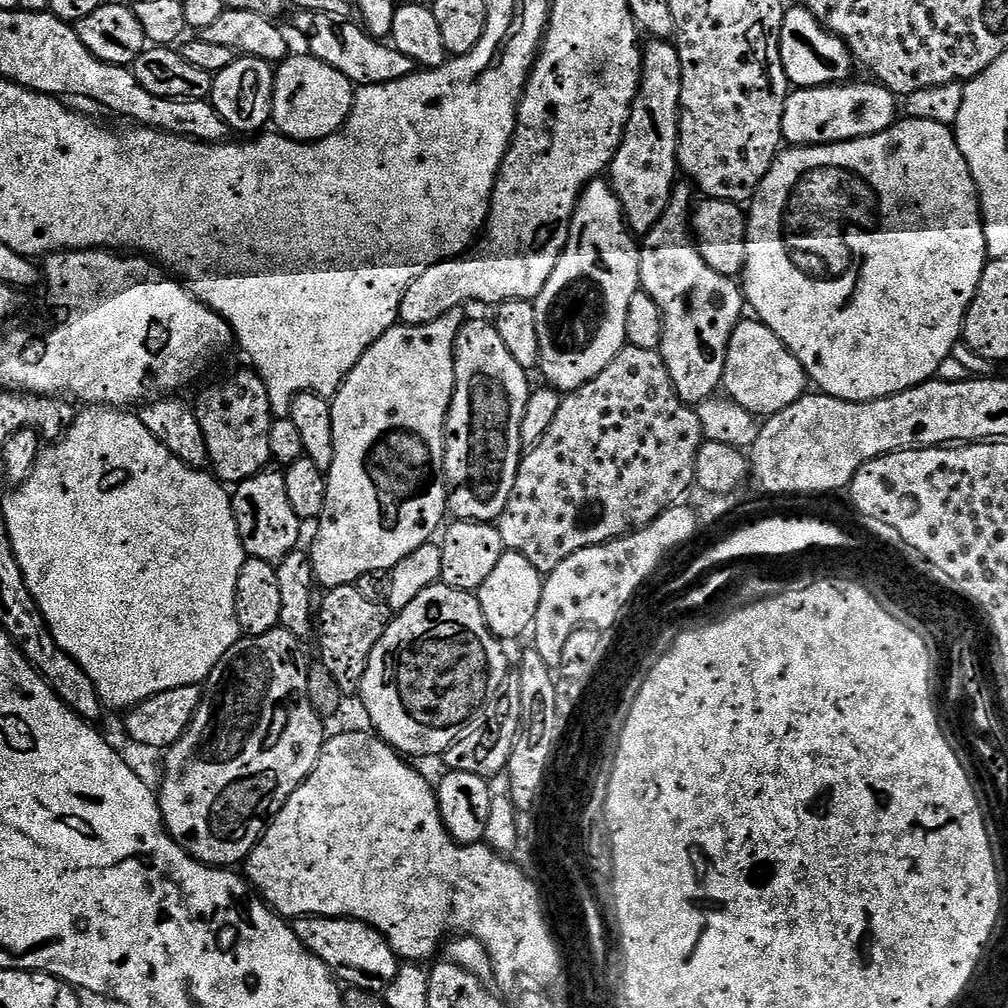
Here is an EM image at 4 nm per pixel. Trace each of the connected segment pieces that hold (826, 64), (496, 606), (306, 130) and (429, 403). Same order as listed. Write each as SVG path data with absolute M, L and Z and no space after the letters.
M795 6L789 7L784 14L782 30L780 31L780 57L782 58L782 66L788 75L789 85L796 88L825 88L828 84L839 84L847 81L851 77L848 75L851 74L852 68L854 69L852 53L849 52L848 47L835 34L827 32L816 21L814 14Z
M505 550L502 558L498 558L498 566L487 576L486 582L478 590L482 614L486 618L486 626L502 642L516 640L527 633L538 614L538 602L542 602L544 576L537 568L530 566L526 558L517 552Z
M289 55L275 65L271 123L276 124L279 135L289 140L311 142L343 128L352 109L354 86L346 74L338 74L334 66L326 66L317 56L303 55Z
M458 307L450 310L450 314L442 314L442 318L438 318L429 324L414 326L413 328L407 326L391 328L386 334L382 334L382 338L378 338L378 342L374 342L374 346L370 346L370 350L366 350L366 354L362 354L358 366L354 366L354 370L350 370L350 374L342 382L342 386L337 390L336 395L331 397L330 403L332 417L334 418L334 462L326 469L328 482L326 486L326 506L323 516L315 525L315 528L317 527L316 541L313 542L312 548L310 547L312 575L319 587L321 584L321 589L327 590L347 584L356 584L360 582L363 576L368 576L371 572L387 573L398 562L402 562L402 558L406 558L406 554L418 550L418 546L429 543L435 537L432 535L436 531L436 535L441 531L442 525L445 523L444 516L449 515L448 485L444 478L444 431L446 430L446 418L450 410L454 386L456 385L454 350L456 349L458 330L466 319L466 313L464 312L463 307Z

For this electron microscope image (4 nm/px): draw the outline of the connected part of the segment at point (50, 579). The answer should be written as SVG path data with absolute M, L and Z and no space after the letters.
M88 406L83 411L77 415L75 422L68 427L68 431L63 438L55 441L51 446L45 447L39 453L30 476L25 481L15 485L11 489L13 492L5 498L2 515L6 518L10 542L14 546L14 554L18 558L18 566L22 566L22 574L26 578L26 586L30 590L30 594L34 594L34 602L38 602L38 610L42 610L42 614L48 623L50 634L54 634L54 642L58 642L58 646L62 646L62 650L66 650L66 654L70 654L70 658L74 658L74 662L78 662L78 666L82 666L82 670L88 675L90 682L94 682L101 701L107 707L109 704L112 708L131 710L141 700L149 700L150 697L162 694L166 690L174 690L178 686L190 686L191 684L203 685L214 669L216 669L222 657L234 647L237 640L241 639L242 633L236 617L236 591L238 590L238 570L242 570L246 553L238 534L236 515L232 509L232 497L229 489L221 481L207 471L191 468L183 464L178 458L174 458L174 454L170 454L170 450L166 450L166 446L162 446L162 442L158 442L158 438L154 438L154 434L150 434L150 430L146 430L146 426L142 426L139 415L135 411L115 406Z

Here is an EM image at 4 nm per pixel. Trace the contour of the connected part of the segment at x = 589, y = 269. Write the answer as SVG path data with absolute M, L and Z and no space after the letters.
M597 178L589 182L580 194L580 200L576 204L576 209L572 215L572 221L568 227L568 240L564 243L562 254L558 258L558 262L554 266L554 274L550 274L550 278L546 282L546 286L542 286L542 294L538 294L534 301L536 313L538 314L538 350L540 351L539 375L545 376L547 383L555 388L561 394L567 394L578 390L586 382L590 382L594 378L598 378L598 374L602 374L602 370L606 370L606 366L610 366L610 362L614 362L614 358L628 344L628 335L626 334L626 314L630 310L630 302L634 298L634 294L641 291L640 287L640 249L637 241L634 239L633 233L630 231L625 219L624 208L620 204L612 185L607 179Z

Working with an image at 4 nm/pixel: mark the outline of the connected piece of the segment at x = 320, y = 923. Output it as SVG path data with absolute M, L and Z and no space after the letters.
M302 916L295 921L296 937L332 969L335 979L353 988L364 988L367 992L383 993L399 974L402 961L386 938L376 928L360 920L334 916Z

